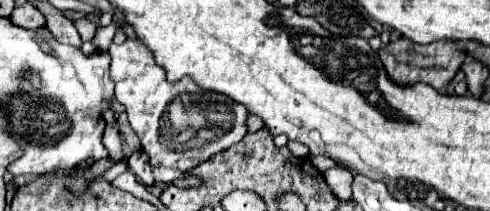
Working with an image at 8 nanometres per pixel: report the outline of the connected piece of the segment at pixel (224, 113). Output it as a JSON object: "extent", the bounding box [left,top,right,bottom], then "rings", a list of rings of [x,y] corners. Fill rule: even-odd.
{"extent":[109,39,249,171],"rings":[[[127,39],[121,45],[111,43],[109,55],[111,55],[111,79],[115,81],[115,99],[125,105],[129,123],[137,133],[137,137],[141,139],[141,147],[149,155],[151,167],[163,165],[163,167],[187,171],[211,159],[219,151],[225,151],[233,143],[239,143],[245,137],[247,117],[249,117],[249,111],[245,105],[235,103],[227,95],[201,89],[199,85],[195,85],[191,77],[183,77],[177,83],[169,83],[165,79],[163,67],[155,63],[153,53],[139,39],[135,41]],[[185,93],[195,95],[195,113],[189,111],[191,105],[187,105],[183,99],[183,109],[185,109],[183,115],[189,115],[189,117],[195,115],[197,119],[195,131],[193,131],[193,125],[187,125],[181,131],[179,127],[173,127],[173,101],[177,101],[177,97]],[[207,115],[213,115],[213,117],[207,121]]]}

